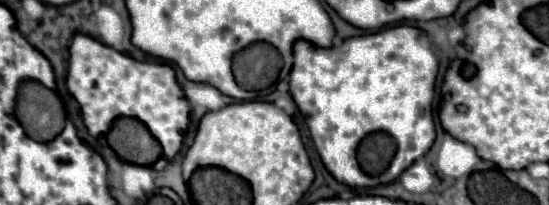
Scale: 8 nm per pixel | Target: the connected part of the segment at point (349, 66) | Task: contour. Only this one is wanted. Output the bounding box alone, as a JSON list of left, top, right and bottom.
[290,25,438,187]

